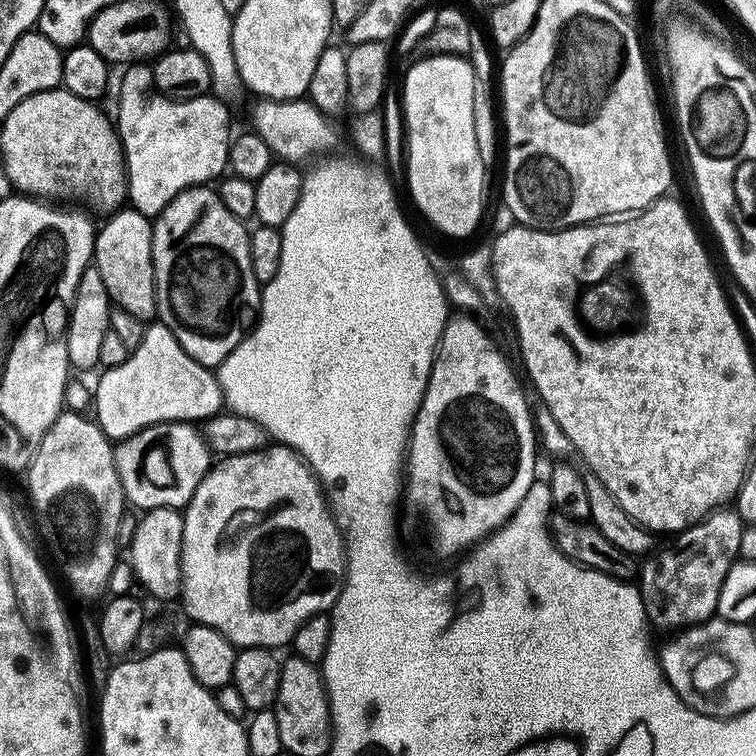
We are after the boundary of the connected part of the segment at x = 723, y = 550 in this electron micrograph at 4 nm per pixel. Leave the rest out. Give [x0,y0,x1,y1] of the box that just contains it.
[638,510,746,630]

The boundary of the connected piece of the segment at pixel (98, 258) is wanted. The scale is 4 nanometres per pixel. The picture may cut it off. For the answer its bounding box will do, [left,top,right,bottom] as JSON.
[94,206,156,322]

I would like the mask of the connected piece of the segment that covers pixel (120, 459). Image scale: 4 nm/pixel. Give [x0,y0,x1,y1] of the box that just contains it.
[115,422,214,510]

